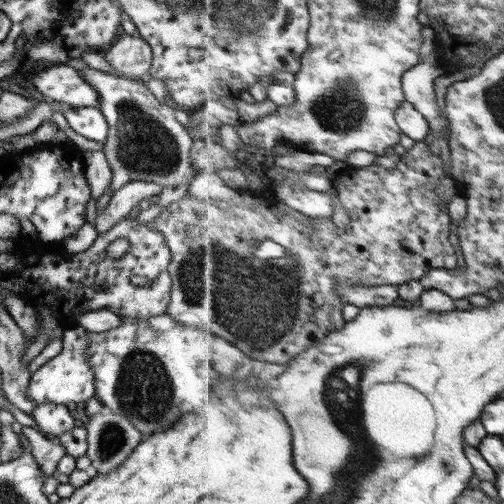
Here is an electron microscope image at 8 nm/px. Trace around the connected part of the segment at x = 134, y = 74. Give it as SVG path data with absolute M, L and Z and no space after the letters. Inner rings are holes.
M123 32L114 44L106 49L104 58L108 64L126 78L147 78L153 59L151 46L138 34Z

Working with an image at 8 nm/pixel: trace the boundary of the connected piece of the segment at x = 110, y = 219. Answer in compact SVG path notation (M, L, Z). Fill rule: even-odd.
M132 181L121 186L112 194L106 209L97 213L95 229L98 233L108 232L128 215L144 198L155 198L164 186L157 182Z

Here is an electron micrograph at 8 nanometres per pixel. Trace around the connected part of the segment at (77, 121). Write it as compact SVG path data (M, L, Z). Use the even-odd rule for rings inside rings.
M78 107L63 112L70 128L96 142L104 143L107 139L109 124L99 107Z

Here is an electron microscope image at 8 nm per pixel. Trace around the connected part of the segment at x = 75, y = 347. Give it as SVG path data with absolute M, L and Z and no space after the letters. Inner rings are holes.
M81 325L64 331L62 351L32 374L28 384L28 397L35 402L36 406L47 402L64 405L68 402L82 404L95 396L94 373L87 359L89 341L87 332Z

